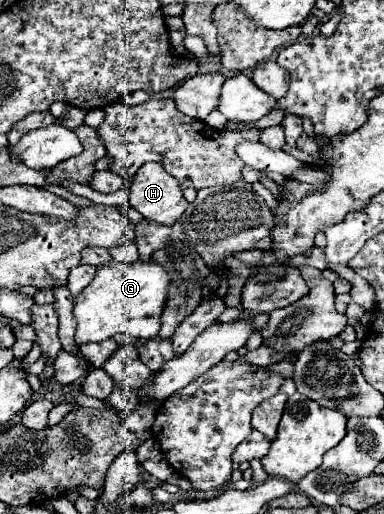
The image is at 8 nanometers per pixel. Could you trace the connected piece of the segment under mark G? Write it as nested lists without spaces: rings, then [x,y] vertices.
[[[135,261],[135,263],[109,263],[107,267],[97,267],[95,279],[75,297],[73,315],[77,321],[75,347],[89,341],[105,341],[117,333],[127,333],[135,339],[157,337],[159,315],[167,297],[167,273],[155,261]]]

